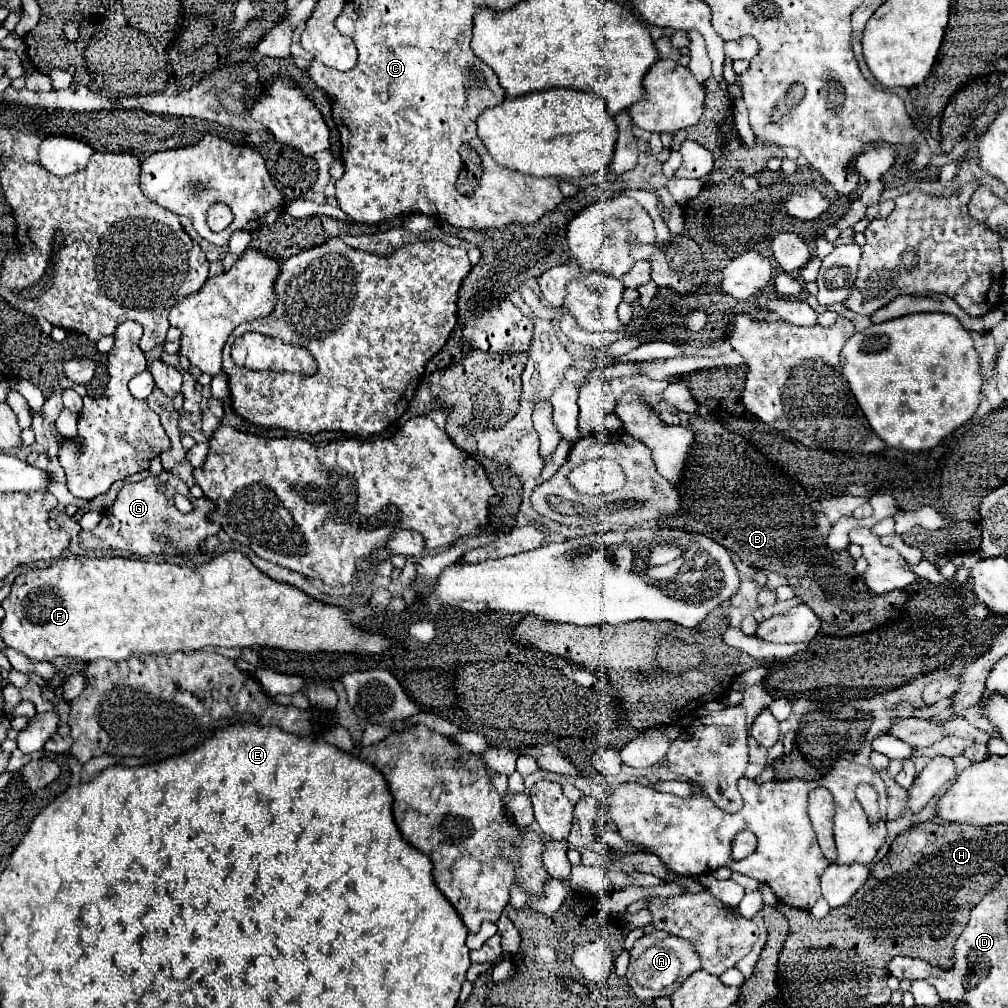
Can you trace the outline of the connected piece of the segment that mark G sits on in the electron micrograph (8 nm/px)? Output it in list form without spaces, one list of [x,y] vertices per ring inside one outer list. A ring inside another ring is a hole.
[[[162,472],[160,476],[148,476],[136,484],[124,484],[118,492],[116,502],[102,512],[102,520],[94,530],[82,530],[78,534],[78,542],[84,550],[120,550],[136,556],[198,556],[200,546],[208,536],[216,536],[220,526],[210,520],[210,512],[214,510],[214,502],[206,496],[194,498],[188,486],[174,476],[172,472]],[[158,480],[168,482],[168,492],[160,494],[156,490]],[[174,494],[186,494],[190,502],[194,502],[194,510],[190,514],[180,514],[174,506]]]

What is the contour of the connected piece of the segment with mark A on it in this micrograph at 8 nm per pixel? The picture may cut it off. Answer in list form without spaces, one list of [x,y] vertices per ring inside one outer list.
[[[654,932],[642,936],[632,946],[626,980],[638,998],[658,998],[670,996],[686,980],[686,976],[690,976],[690,972],[696,972],[698,968],[700,956],[688,941],[664,932]]]

